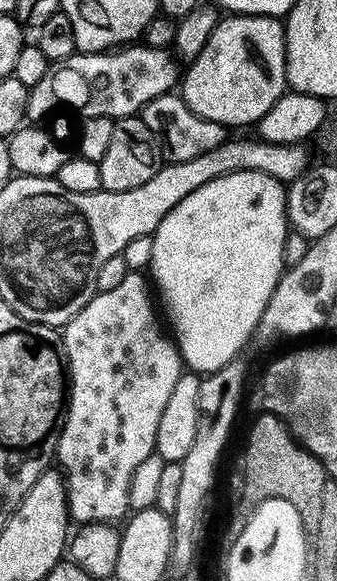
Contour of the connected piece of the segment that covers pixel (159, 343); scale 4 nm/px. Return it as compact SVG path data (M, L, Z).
M129 272L117 288L98 291L89 300L89 304L85 304L85 308L81 308L81 312L77 312L77 316L73 316L61 330L61 350L69 371L69 401L58 431L57 466L67 486L70 521L75 524L115 524L118 523L118 518L123 520L128 517L130 486L135 469L155 453L155 437L157 424L161 424L161 412L165 412L165 403L173 393L173 384L177 384L179 375L185 370L178 346L165 330L163 335L163 330L155 319L151 294L147 291L148 279L143 277L142 273Z

